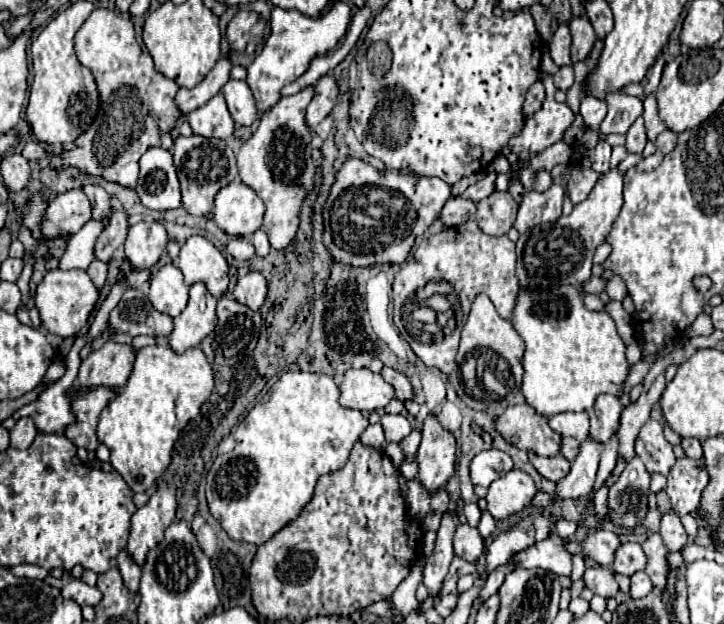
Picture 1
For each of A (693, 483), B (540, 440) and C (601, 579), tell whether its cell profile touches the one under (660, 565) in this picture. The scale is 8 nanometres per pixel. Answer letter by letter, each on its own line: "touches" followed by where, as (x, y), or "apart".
A: apart
B: apart
C: apart

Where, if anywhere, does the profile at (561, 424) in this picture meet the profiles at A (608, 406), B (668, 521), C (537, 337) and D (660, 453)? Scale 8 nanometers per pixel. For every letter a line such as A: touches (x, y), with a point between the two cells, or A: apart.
A: touches (588, 424)
B: apart
C: touches (568, 411)
D: apart

